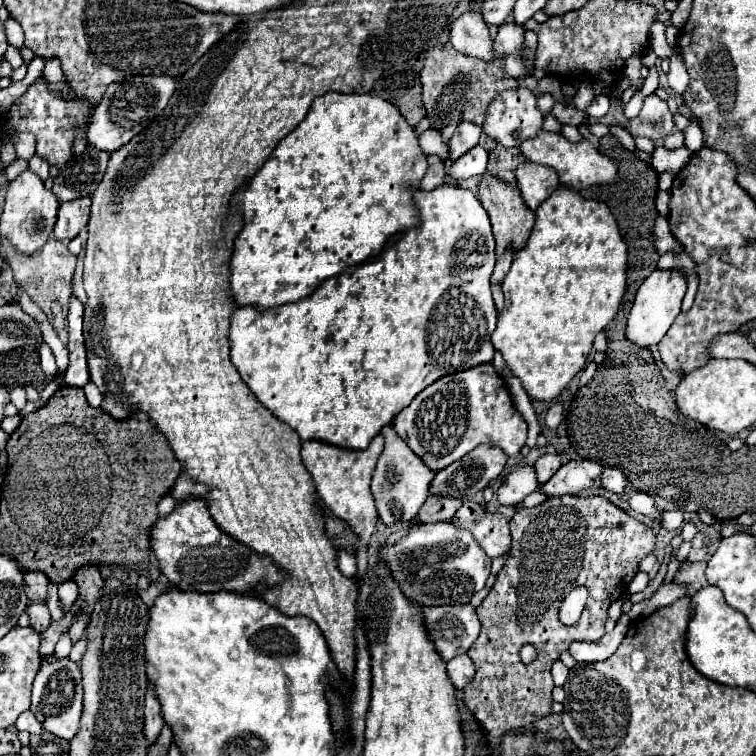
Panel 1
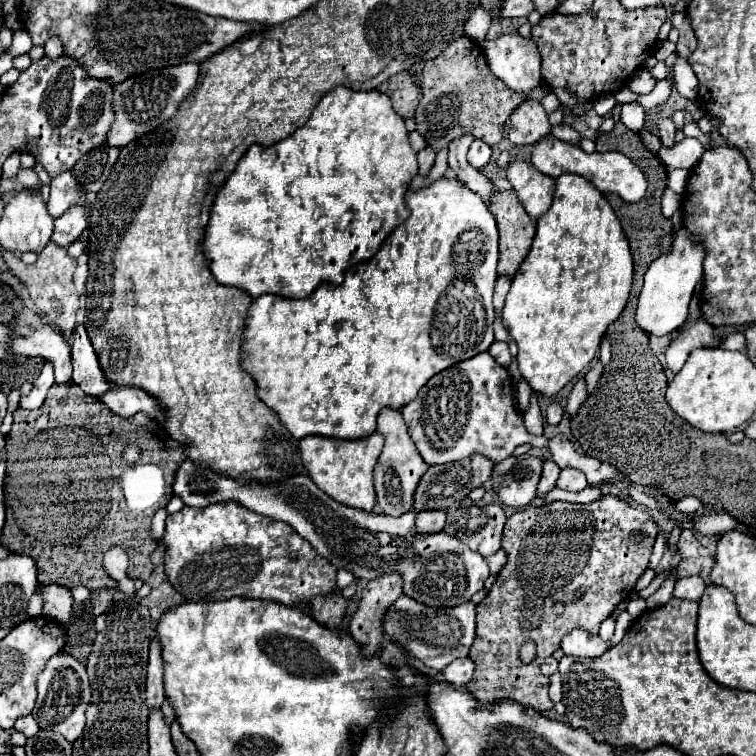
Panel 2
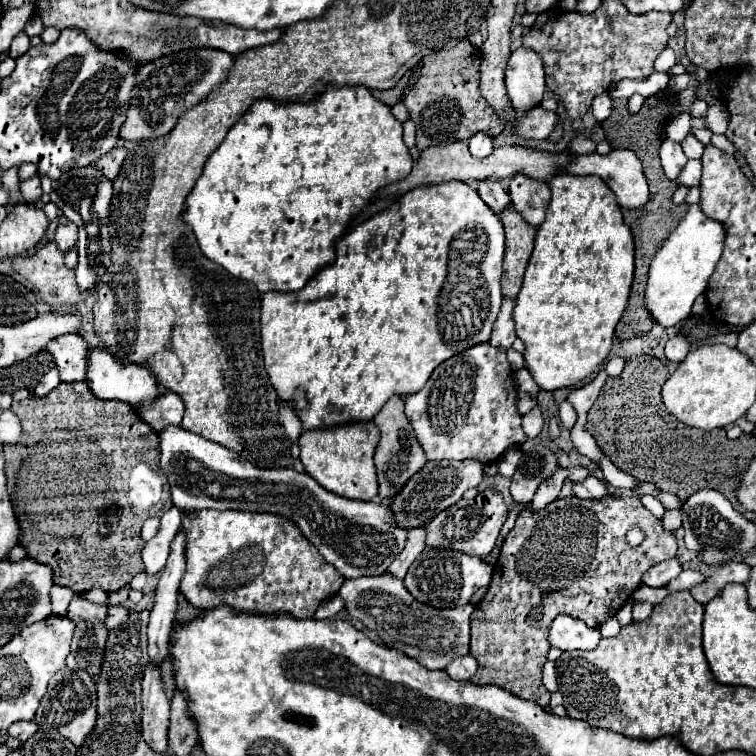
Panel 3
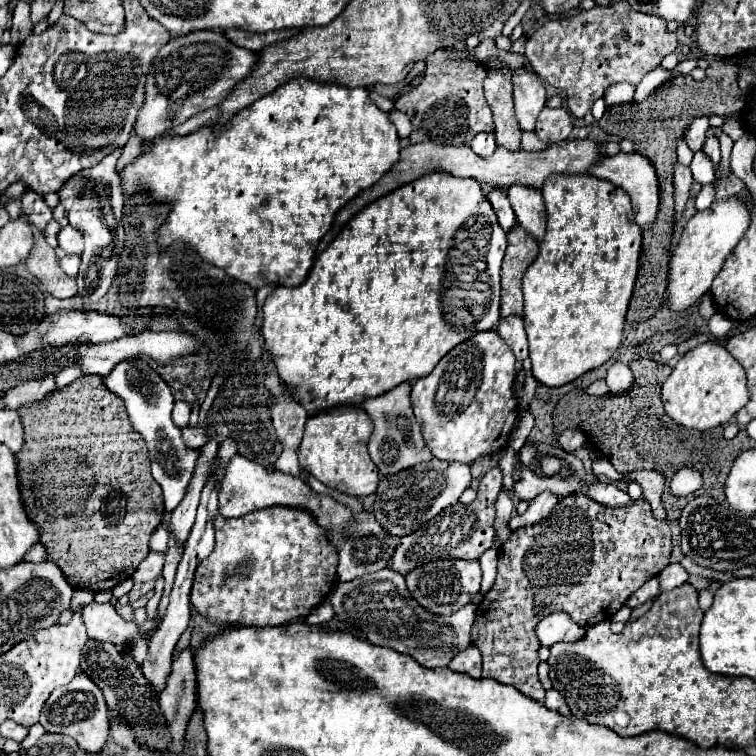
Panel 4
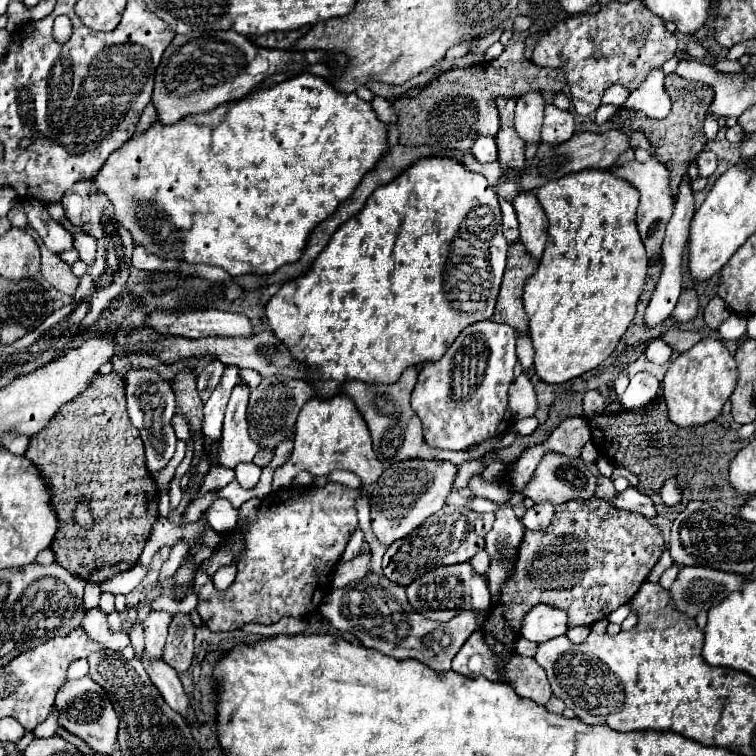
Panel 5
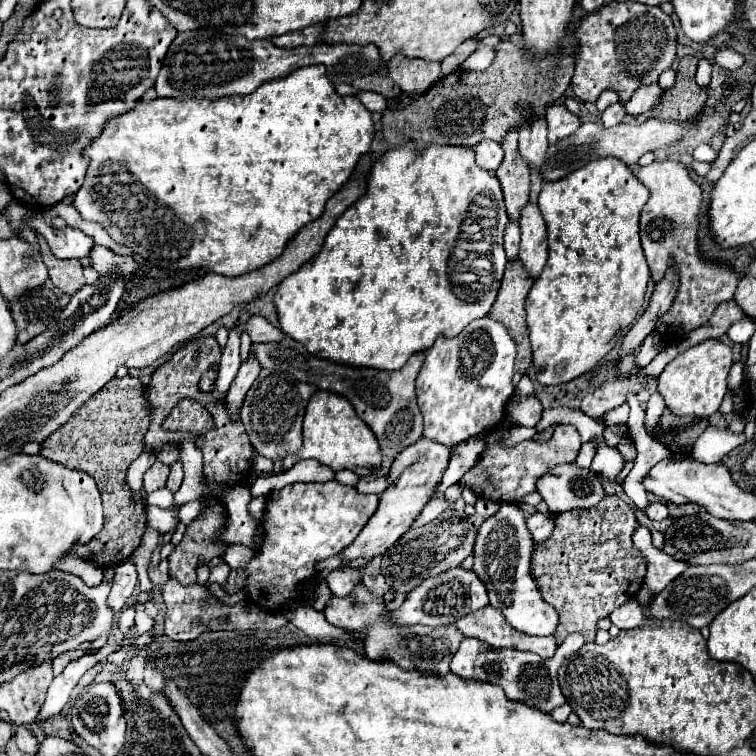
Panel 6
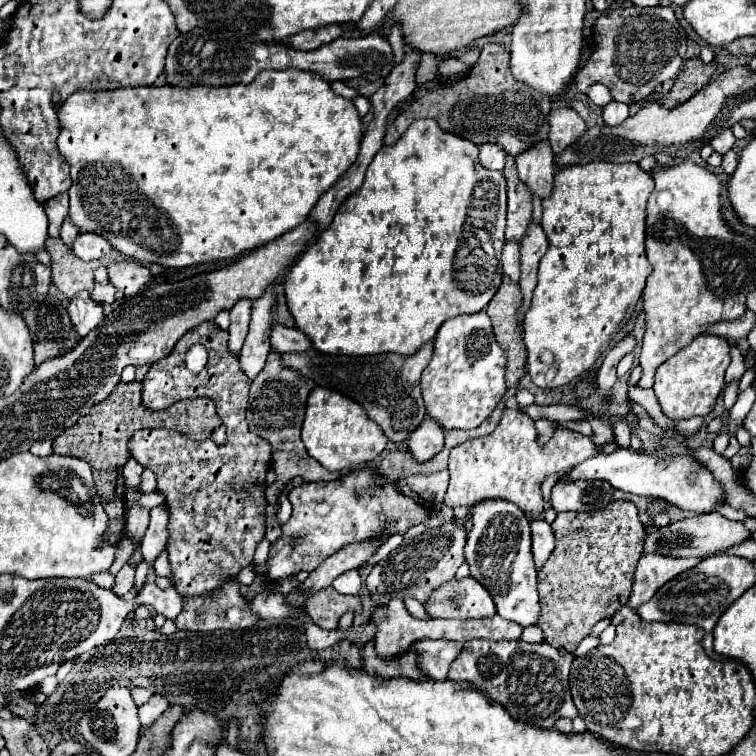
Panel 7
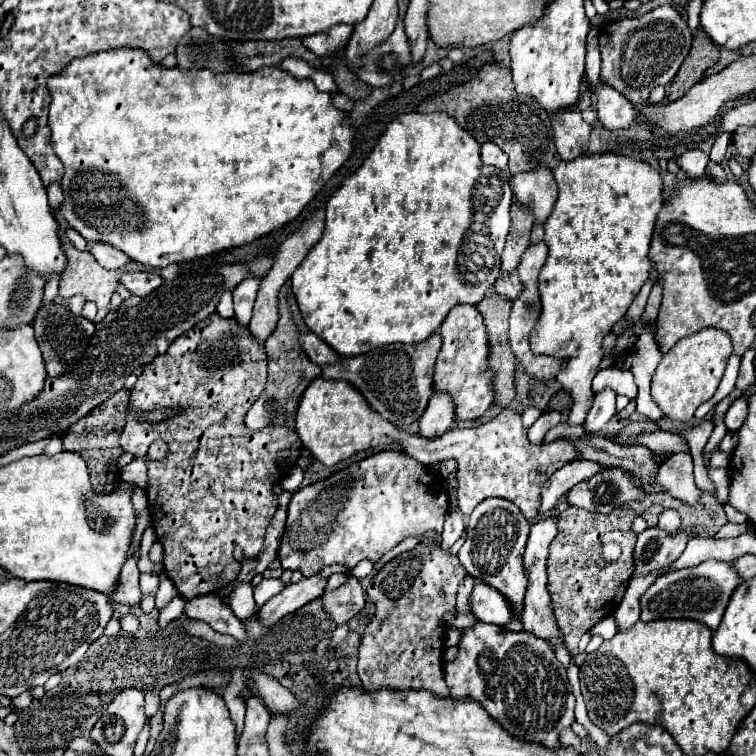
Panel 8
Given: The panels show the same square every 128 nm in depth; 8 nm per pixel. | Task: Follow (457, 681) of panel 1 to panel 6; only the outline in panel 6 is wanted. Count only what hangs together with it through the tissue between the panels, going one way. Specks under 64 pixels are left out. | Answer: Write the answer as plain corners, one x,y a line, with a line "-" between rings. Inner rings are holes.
572,632
558,646
556,656
550,660
544,660
542,656
532,654
532,652
522,652
516,648
492,648
492,646
486,646
484,642
480,642
478,638
464,638
456,656
452,658
450,670
460,678
482,680
482,682
502,686
510,700
526,702
528,706
550,712
552,708
566,704
566,698
562,696
560,686
558,686
558,678
556,678
558,668
566,660
566,656
578,652
582,648
582,644
584,644
584,636
580,632

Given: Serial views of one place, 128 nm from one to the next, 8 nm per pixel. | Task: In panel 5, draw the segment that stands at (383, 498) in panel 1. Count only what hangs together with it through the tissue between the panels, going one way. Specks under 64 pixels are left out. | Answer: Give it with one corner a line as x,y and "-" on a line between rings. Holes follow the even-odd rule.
410,366
402,372
400,380
396,384
364,384
364,382
346,382
344,384
344,392
354,400
356,408
360,410
360,414
364,416
368,430
372,434
372,446
374,452
378,456
380,462
394,458
394,462
404,462
404,460
412,460
412,458
420,458
420,460
450,460
452,464
460,466
466,461
479,459
485,453
491,450
506,448
514,442
514,434
506,432
500,438
494,440
485,440
484,442
470,448
467,451
448,451
438,450
438,448
430,448
424,438
422,438
422,424
420,418
416,418
414,410
410,408
410,394
414,390
416,384
416,376
418,376
418,368

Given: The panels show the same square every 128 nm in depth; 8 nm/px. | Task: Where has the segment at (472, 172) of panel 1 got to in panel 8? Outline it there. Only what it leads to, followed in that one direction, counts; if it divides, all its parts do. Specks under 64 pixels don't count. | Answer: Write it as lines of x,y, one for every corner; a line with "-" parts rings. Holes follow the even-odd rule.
492,142
482,144
482,154
480,156
482,156
482,162
486,166
496,166
498,170
506,170
508,168
506,154
496,144
492,144

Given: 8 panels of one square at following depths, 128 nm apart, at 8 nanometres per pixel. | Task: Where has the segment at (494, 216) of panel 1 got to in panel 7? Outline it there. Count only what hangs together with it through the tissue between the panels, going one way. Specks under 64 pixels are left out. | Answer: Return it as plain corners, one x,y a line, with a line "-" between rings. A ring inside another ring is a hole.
504,278
496,296
486,306
486,314
492,320
496,340
508,356
508,372
506,372
508,386
514,386
522,378
526,366
526,346
522,342
520,320
516,314
516,310
520,310
520,302
522,302
520,284
510,282
510,278

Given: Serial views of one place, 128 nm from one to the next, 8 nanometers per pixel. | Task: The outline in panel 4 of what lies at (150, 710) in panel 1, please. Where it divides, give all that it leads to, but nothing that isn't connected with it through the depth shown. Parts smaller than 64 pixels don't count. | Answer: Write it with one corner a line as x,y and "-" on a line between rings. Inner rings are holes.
208,440
204,446
202,446
202,456
198,460
198,468
196,468
196,474
192,478
192,484
190,484
190,490
188,494
184,496
184,500
180,502
180,506
172,512
172,534
176,538
176,542
180,546
184,546
184,542
188,540
188,534
194,526
194,520
196,520
196,508
198,508
198,500
200,500
200,492
206,484
206,474
208,474
208,466
210,462
214,460
218,452
218,444
216,440

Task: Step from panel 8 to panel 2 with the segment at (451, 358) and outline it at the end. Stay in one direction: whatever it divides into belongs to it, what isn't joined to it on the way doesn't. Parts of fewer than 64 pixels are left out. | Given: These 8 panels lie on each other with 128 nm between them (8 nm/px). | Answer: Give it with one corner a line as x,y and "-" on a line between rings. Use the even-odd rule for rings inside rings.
482,352
436,374
428,384
422,386
422,390
412,402
400,408
400,414
420,456
430,466
456,462
472,454
484,454
498,464
504,458
512,456
516,446
530,444
538,448
548,448
560,468
570,466
582,470
588,478
588,484
592,486
626,482
626,476
618,472
612,464
578,454
566,436
558,434
548,440
546,436
530,434
524,426
522,414
514,408
512,382
508,372
488,352

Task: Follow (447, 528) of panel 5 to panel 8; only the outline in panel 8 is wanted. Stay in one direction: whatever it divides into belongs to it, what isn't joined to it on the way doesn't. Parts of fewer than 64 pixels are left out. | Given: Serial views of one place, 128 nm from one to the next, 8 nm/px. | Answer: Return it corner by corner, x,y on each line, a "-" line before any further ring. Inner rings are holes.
420,540
410,552
386,562
368,582
366,594
376,604
376,618
368,624
360,648
358,648
358,674
366,692
378,688
396,690
432,690
436,696
448,696
448,686
442,672
442,652
444,652
444,620
442,616
456,606
456,592
466,570
460,566
458,556
442,550
438,544

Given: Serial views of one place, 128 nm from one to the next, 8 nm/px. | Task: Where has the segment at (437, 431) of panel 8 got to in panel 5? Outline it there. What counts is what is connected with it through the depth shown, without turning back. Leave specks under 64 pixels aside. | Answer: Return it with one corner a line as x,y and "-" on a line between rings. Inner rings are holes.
406,460
390,466
390,472
382,472
378,482
370,492
372,506
372,528
384,546
408,536
418,528
428,516
436,514
444,504
448,494
454,490
458,466
438,460

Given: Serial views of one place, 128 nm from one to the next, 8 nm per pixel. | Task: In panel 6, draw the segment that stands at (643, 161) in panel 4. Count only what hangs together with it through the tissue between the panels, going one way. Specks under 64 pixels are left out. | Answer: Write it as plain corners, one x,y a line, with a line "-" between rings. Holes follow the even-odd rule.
654,160
652,164
634,170
634,176
650,190
650,198
640,214
642,218
640,230
642,230
642,248
650,266
652,280
658,282
664,276
672,254
680,272
678,296
672,308
656,324
656,332
666,342
676,342
684,334
706,324
708,316
714,312
714,308
720,302
732,300
740,276
730,266
706,262
698,254
696,230
698,230
698,208
702,202
702,190
692,182
684,164
672,160
664,162

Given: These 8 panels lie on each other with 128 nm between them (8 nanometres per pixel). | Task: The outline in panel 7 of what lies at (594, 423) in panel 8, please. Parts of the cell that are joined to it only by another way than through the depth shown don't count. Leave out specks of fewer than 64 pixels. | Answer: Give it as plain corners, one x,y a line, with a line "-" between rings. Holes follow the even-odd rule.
628,334
620,342
616,342
614,348
606,354
606,358
598,370
598,390
602,394
612,394
612,388
616,382
616,366
628,352
634,352
634,348
636,348
636,338
634,338
634,334

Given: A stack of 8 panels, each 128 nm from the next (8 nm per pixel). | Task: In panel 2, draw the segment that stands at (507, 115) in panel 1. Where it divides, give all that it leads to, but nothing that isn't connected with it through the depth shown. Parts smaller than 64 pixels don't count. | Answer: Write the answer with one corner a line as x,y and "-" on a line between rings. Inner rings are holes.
524,100
508,118
508,140
512,144
536,144
550,134
548,114
538,100

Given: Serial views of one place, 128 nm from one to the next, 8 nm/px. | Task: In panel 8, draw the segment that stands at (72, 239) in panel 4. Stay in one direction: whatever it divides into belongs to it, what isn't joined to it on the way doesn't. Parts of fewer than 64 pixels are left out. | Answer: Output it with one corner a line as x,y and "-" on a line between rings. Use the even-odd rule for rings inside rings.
122,272
120,284
134,296
148,296
162,284
162,278
154,272

